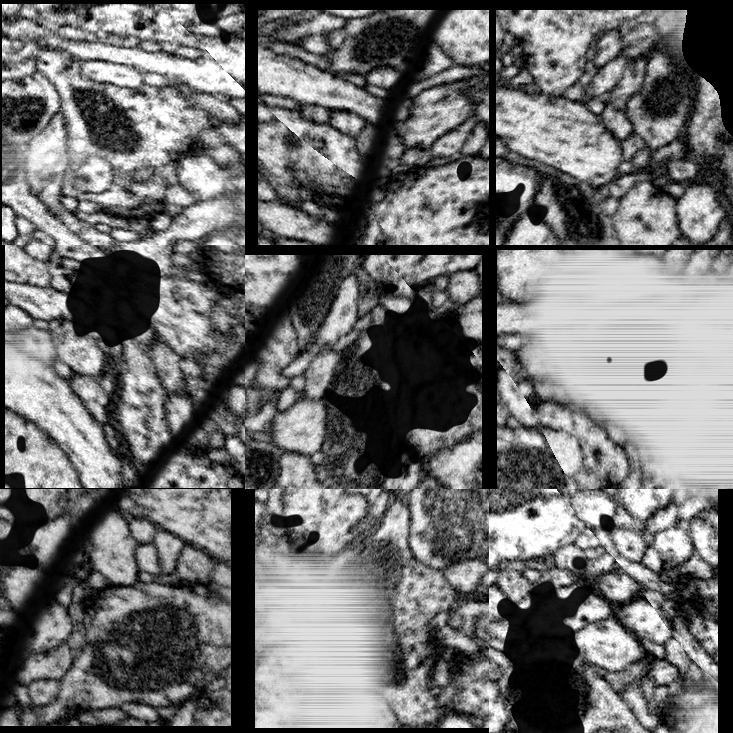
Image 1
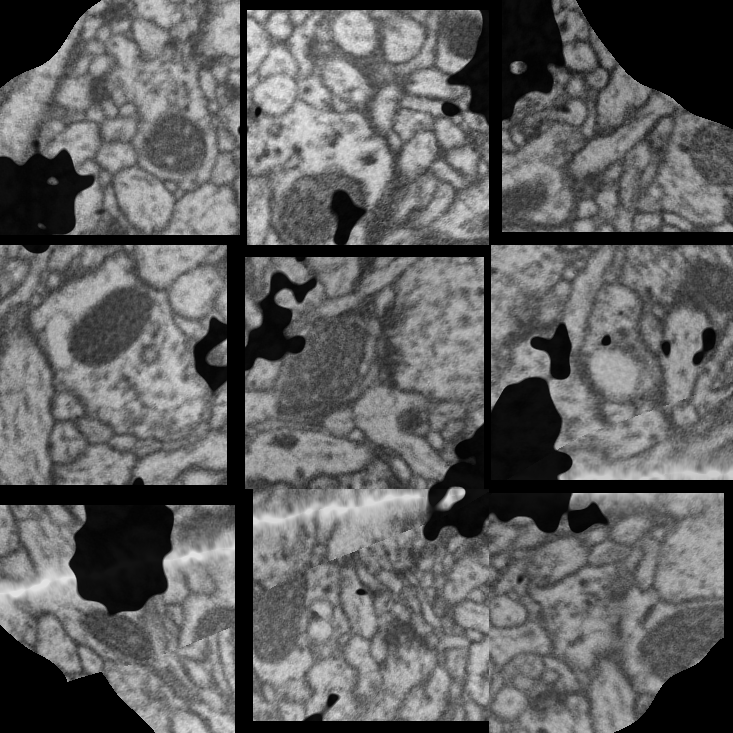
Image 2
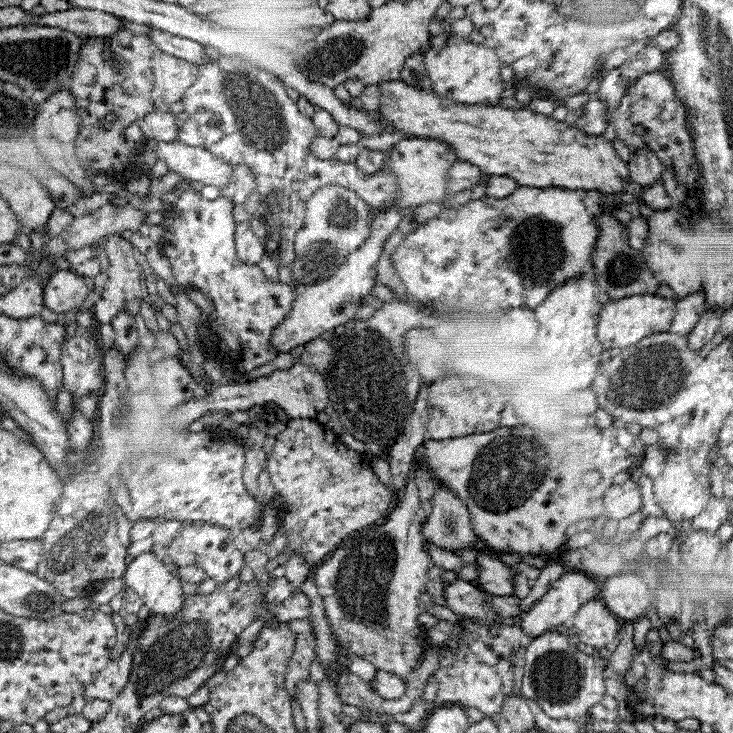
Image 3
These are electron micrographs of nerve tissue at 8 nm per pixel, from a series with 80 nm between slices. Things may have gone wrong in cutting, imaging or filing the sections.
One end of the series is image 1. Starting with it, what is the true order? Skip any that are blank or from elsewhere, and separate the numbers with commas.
1, 3, 2

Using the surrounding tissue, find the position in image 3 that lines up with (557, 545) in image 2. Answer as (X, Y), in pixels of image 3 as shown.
(102, 386)

